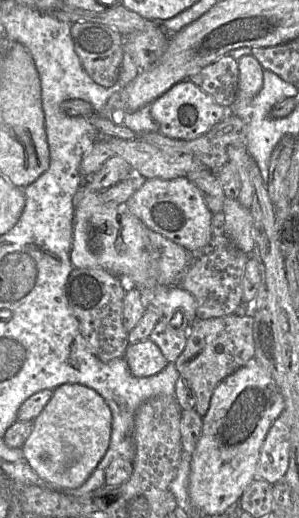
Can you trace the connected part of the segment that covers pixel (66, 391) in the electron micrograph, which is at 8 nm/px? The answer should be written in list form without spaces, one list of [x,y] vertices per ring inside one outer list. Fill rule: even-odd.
[[[67,383],[53,390],[50,401],[33,420],[32,431],[21,447],[23,460],[49,484],[51,489],[69,493],[82,486],[105,455],[111,437],[112,413],[104,398],[81,384]]]

